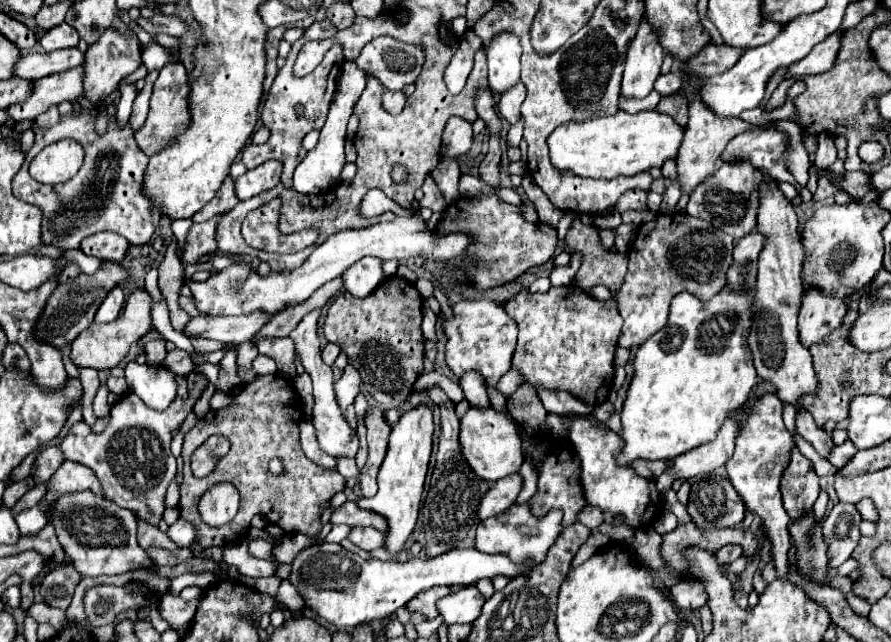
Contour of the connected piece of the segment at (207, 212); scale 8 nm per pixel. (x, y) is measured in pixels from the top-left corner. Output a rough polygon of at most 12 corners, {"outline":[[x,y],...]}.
{"outline":[[232,178],[200,212],[194,222],[206,222],[212,216],[230,212],[238,198]]}

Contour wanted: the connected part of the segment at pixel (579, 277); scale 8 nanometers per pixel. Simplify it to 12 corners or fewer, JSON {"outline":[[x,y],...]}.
{"outline":[[576,218],[566,246],[582,256],[576,286],[616,294],[626,254],[604,250],[598,230]]}

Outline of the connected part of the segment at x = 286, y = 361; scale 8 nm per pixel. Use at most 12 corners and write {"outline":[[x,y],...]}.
{"outline":[[290,338],[258,340],[260,354],[278,364],[288,378],[296,374],[294,346]]}

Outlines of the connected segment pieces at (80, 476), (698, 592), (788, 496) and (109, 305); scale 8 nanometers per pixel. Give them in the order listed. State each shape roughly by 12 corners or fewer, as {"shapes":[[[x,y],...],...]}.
{"shapes":[[[64,462],[38,504],[44,512],[68,492],[92,490],[102,496],[98,478],[82,464]],[[682,580],[670,588],[682,610],[708,604],[708,594],[698,580]],[[792,450],[780,490],[790,524],[818,498],[812,462]],[[122,288],[106,296],[94,322],[114,322],[122,312],[126,297]]]}

